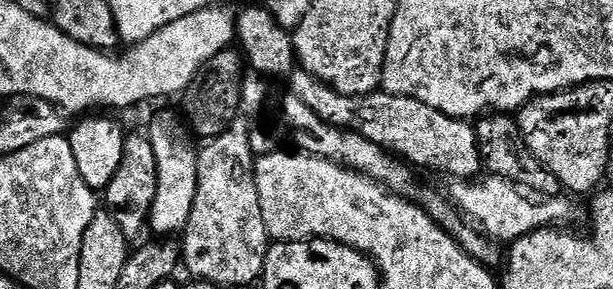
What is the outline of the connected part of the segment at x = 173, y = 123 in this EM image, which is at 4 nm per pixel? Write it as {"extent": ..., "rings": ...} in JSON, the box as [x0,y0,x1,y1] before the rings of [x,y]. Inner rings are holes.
{"extent":[147,109,198,237],"rings":[[[163,109],[152,117],[147,134],[155,150],[159,176],[148,224],[151,231],[159,234],[156,236],[169,237],[171,233],[182,232],[189,221],[191,206],[198,191],[197,149],[191,143],[193,139],[184,118],[171,109]]]}

